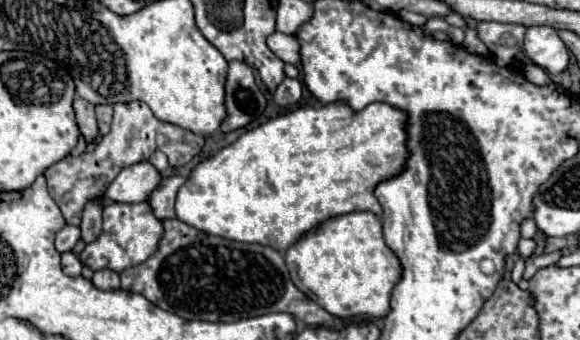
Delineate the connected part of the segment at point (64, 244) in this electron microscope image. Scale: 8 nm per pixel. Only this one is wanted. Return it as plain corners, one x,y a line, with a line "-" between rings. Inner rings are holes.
65,226
57,232
55,236
55,248
63,254
63,252
71,252
77,244
77,240
81,238
81,232
77,226

